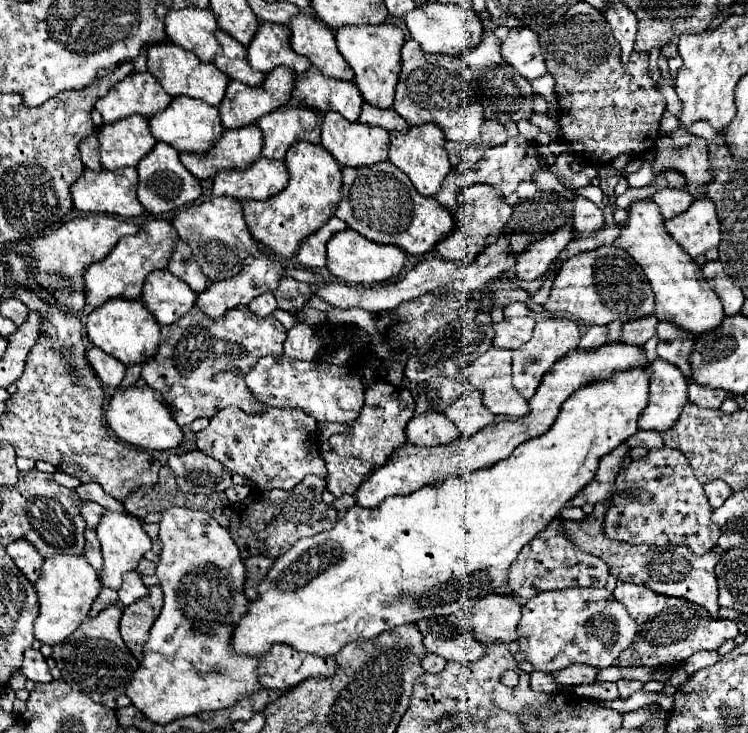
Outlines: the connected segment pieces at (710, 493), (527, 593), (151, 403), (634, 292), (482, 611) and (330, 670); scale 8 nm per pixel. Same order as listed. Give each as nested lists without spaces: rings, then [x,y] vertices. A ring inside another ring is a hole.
[[[710,480],[704,484],[704,492],[708,496],[708,502],[712,508],[718,508],[724,504],[724,500],[732,494],[732,490],[728,488],[728,484],[724,484],[724,480]]]
[[[552,520],[546,530],[528,544],[528,548],[522,548],[520,556],[512,562],[508,586],[512,588],[512,594],[520,596],[522,600],[530,600],[536,594],[544,590],[560,590],[560,588],[572,588],[572,586],[592,586],[592,588],[604,588],[608,578],[608,566],[586,552],[574,552],[574,544],[564,536],[564,530],[558,520]]]
[[[148,386],[120,388],[110,400],[110,406],[106,410],[106,420],[108,420],[108,426],[114,430],[114,434],[120,440],[124,440],[136,448],[172,450],[182,442],[182,428],[172,418],[170,408],[164,404],[162,396]]]
[[[600,246],[592,252],[580,252],[562,264],[544,308],[552,314],[572,314],[588,324],[610,324],[612,320],[628,322],[654,312],[654,294],[642,268],[624,248]]]
[[[488,594],[484,600],[478,600],[470,612],[470,622],[474,628],[474,636],[476,640],[480,640],[482,644],[510,644],[516,642],[516,626],[520,622],[520,604],[518,600],[514,600],[512,596],[506,594]]]
[[[274,644],[258,666],[264,688],[294,688],[306,678],[332,676],[338,670],[338,662],[332,656],[316,656],[298,652],[288,644]]]

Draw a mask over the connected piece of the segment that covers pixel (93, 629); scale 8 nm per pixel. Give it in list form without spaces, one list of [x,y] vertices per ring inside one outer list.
[[[108,606],[98,616],[82,622],[72,636],[52,646],[52,658],[56,660],[62,678],[78,692],[84,692],[94,702],[112,710],[130,706],[130,698],[126,696],[126,686],[130,684],[138,668],[138,660],[132,656],[132,652],[126,648],[120,636],[118,630],[120,616],[122,610]]]

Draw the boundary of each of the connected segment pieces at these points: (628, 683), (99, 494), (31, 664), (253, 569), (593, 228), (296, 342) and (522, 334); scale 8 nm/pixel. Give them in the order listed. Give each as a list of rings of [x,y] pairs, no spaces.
[[[618,680],[618,690],[620,690],[620,700],[630,698],[634,692],[638,692],[642,688],[642,682],[638,680]]]
[[[88,482],[88,484],[80,484],[76,488],[76,494],[80,496],[80,500],[92,500],[92,502],[98,502],[100,506],[104,506],[106,510],[124,510],[124,506],[118,502],[118,500],[112,500],[112,496],[108,496],[100,484],[94,484],[94,482]]]
[[[34,648],[24,650],[24,664],[22,664],[20,672],[32,682],[50,682],[52,680],[52,674],[50,674],[50,668],[46,666],[44,656],[40,654],[40,650],[34,650]]]
[[[266,554],[252,556],[252,558],[244,560],[244,564],[248,568],[248,574],[246,574],[246,596],[248,596],[248,600],[258,600],[258,584],[264,580],[264,576],[272,568],[274,560],[276,558],[270,558]]]
[[[582,196],[574,198],[572,202],[574,202],[574,228],[580,234],[590,236],[590,234],[596,234],[604,228],[604,224],[606,224],[604,214],[594,202],[590,202]]]
[[[296,324],[286,332],[284,340],[284,354],[296,360],[314,360],[322,342],[318,332],[306,324]]]
[[[504,318],[502,322],[494,324],[494,346],[516,350],[532,338],[532,330],[532,318]]]

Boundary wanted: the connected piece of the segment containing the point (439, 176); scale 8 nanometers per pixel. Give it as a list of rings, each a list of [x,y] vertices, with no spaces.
[[[424,124],[424,126],[412,126],[408,132],[390,132],[390,152],[388,160],[398,166],[408,178],[412,180],[414,188],[424,194],[424,196],[434,196],[446,174],[450,172],[450,162],[448,162],[448,152],[444,148],[446,138],[444,132],[438,124]]]

